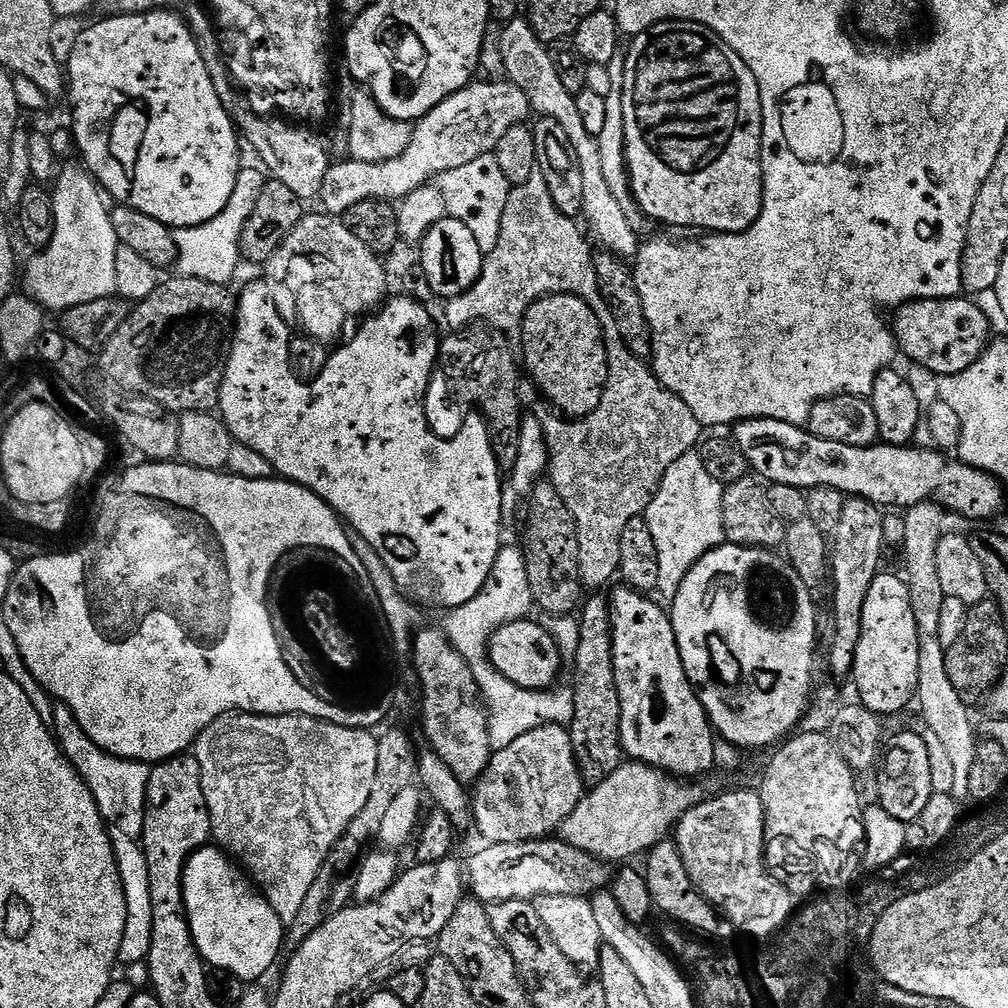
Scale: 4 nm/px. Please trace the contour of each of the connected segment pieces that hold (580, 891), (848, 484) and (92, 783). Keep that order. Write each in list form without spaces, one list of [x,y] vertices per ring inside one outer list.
[[[545,838],[542,840],[527,840],[526,842],[502,842],[488,844],[481,852],[476,852],[468,860],[468,884],[472,887],[471,895],[481,904],[497,904],[511,900],[526,900],[531,902],[540,895],[581,896],[591,898],[596,893],[605,891],[610,884],[610,875],[601,861],[590,854],[578,850],[565,843],[562,838]]]
[[[762,419],[759,424],[744,424],[744,428],[740,428],[738,442],[735,445],[737,450],[745,456],[749,469],[761,481],[767,482],[769,485],[781,483],[803,490],[833,488],[843,492],[845,497],[869,500],[884,510],[888,510],[888,508],[907,510],[913,508],[915,504],[931,500],[931,503],[941,504],[942,507],[956,512],[968,522],[992,520],[1004,508],[1006,488],[996,477],[965,464],[959,458],[947,460],[944,457],[947,455],[943,451],[933,450],[931,447],[928,447],[929,449],[914,448],[915,446],[900,447],[877,442],[870,445],[869,448],[855,448],[846,446],[842,442],[826,442],[826,438],[818,438],[813,432],[809,432],[807,427],[798,424],[766,419]]]
[[[59,702],[51,706],[53,708],[50,724],[60,749],[86,782],[90,794],[94,794],[94,802],[105,824],[111,830],[122,830],[126,838],[140,840],[144,834],[144,811],[148,809],[148,783],[152,768],[138,760],[123,760],[121,756],[112,756],[108,752],[103,752],[84,733],[82,726],[78,726],[78,718],[74,718],[70,706]]]

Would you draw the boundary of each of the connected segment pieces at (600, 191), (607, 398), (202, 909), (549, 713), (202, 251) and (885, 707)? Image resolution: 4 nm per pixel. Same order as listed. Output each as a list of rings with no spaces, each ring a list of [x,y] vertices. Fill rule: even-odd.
[[[519,16],[511,20],[501,29],[502,34],[498,36],[500,43],[501,54],[505,63],[505,75],[509,81],[512,81],[527,94],[529,98],[531,111],[541,116],[554,118],[556,122],[561,123],[561,127],[565,129],[566,134],[570,137],[570,142],[573,143],[574,152],[578,156],[579,166],[582,171],[582,196],[583,196],[583,217],[586,218],[590,230],[591,237],[595,238],[602,244],[600,245],[605,251],[613,253],[615,256],[624,260],[633,259],[639,252],[640,237],[638,238],[634,229],[633,221],[628,217],[623,204],[614,198],[613,191],[610,190],[610,176],[607,168],[602,167],[601,157],[599,152],[599,144],[597,137],[592,136],[589,130],[583,125],[582,117],[579,116],[576,97],[572,90],[566,86],[560,76],[560,72],[547,48],[545,41],[540,40],[532,28],[531,24],[525,17]]]
[[[536,170],[526,182],[515,185],[509,191],[506,210],[502,210],[498,246],[494,246],[494,250],[485,255],[482,274],[468,291],[447,301],[446,307],[448,319],[453,325],[456,323],[456,326],[467,326],[473,322],[483,322],[499,328],[505,334],[515,333],[523,322],[527,308],[548,295],[576,295],[597,316],[604,335],[605,350],[608,352],[608,378],[604,384],[601,404],[593,413],[580,419],[555,416],[545,427],[545,444],[548,447],[547,475],[577,524],[580,580],[585,589],[604,590],[600,588],[607,589],[613,583],[611,580],[617,579],[620,571],[622,530],[630,526],[635,516],[647,513],[666,470],[670,470],[670,466],[674,466],[678,458],[693,451],[701,443],[702,431],[688,408],[674,399],[674,393],[664,387],[655,371],[643,359],[630,352],[626,342],[618,334],[614,315],[599,290],[593,260],[594,249],[588,245],[589,237],[584,232],[585,237],[580,233],[576,223],[573,217],[562,214],[562,210],[554,206],[554,198],[550,198],[550,189],[546,187],[546,178],[542,178],[540,171]]]
[[[219,847],[200,848],[185,862],[184,909],[200,959],[240,980],[260,982],[285,947],[286,925],[274,914],[274,906]]]
[[[504,546],[501,547],[498,558],[494,558],[494,570],[490,570],[490,578],[486,578],[486,586],[482,586],[482,590],[478,590],[478,594],[474,594],[470,602],[451,609],[445,615],[448,617],[445,618],[444,624],[442,623],[444,635],[448,637],[457,654],[468,663],[480,688],[484,707],[488,713],[488,733],[492,739],[493,749],[510,746],[510,742],[522,738],[522,734],[547,724],[571,725],[574,718],[574,698],[571,687],[556,686],[551,690],[523,688],[506,679],[488,661],[488,644],[494,633],[504,624],[525,619],[531,613],[528,611],[533,608],[523,551],[519,547]]]
[[[241,167],[238,181],[234,186],[234,194],[231,195],[221,214],[216,215],[210,222],[203,223],[202,226],[173,231],[177,252],[176,268],[181,275],[225,286],[230,284],[229,281],[241,263],[239,240],[242,228],[252,215],[267,181],[265,171],[257,168]]]
[[[887,570],[881,571],[870,585],[862,608],[862,634],[858,642],[855,660],[854,679],[859,703],[881,718],[900,712],[908,703],[913,703],[918,686],[918,626],[914,622],[914,610],[910,606],[910,594],[903,575],[895,576]]]

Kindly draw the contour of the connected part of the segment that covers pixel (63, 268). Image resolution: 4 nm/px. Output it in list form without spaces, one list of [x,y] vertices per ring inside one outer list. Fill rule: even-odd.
[[[79,159],[70,160],[65,165],[64,163],[61,165],[59,172],[54,180],[55,188],[52,188],[52,204],[53,204],[53,216],[55,216],[55,230],[53,232],[53,238],[49,245],[35,253],[34,257],[31,258],[30,262],[26,266],[26,270],[22,272],[22,284],[24,280],[24,284],[26,286],[25,291],[27,295],[29,295],[33,300],[39,302],[41,307],[48,309],[49,311],[54,310],[54,312],[61,312],[68,308],[73,308],[76,305],[82,305],[84,302],[92,302],[97,301],[98,298],[108,297],[113,295],[116,291],[117,283],[115,281],[115,259],[117,257],[117,250],[119,248],[119,240],[117,238],[116,233],[114,233],[114,226],[112,222],[112,215],[110,213],[109,207],[105,206],[102,198],[104,199],[103,191],[100,186],[97,184],[95,177],[91,172],[85,168],[84,165],[81,164]]]

